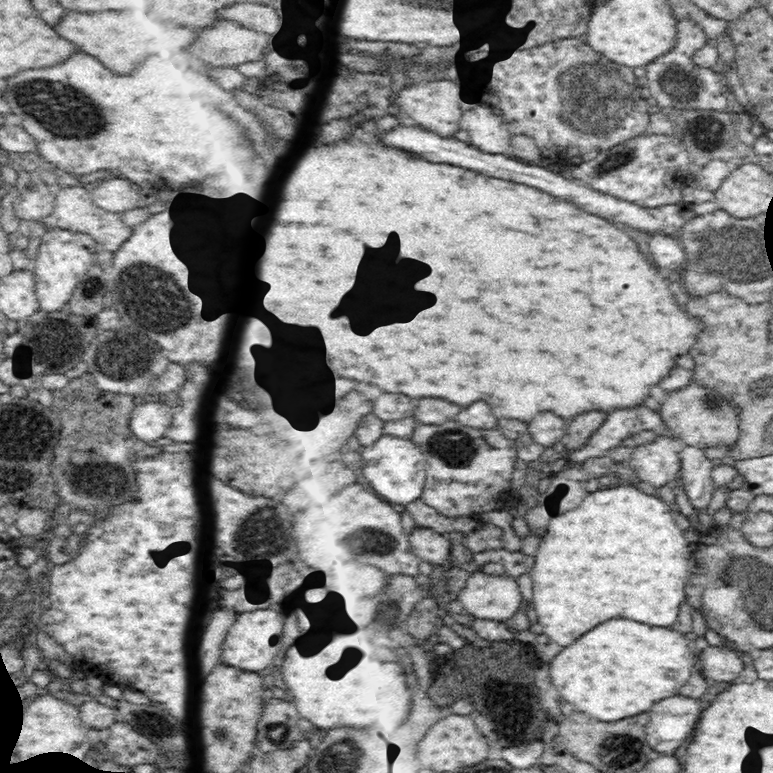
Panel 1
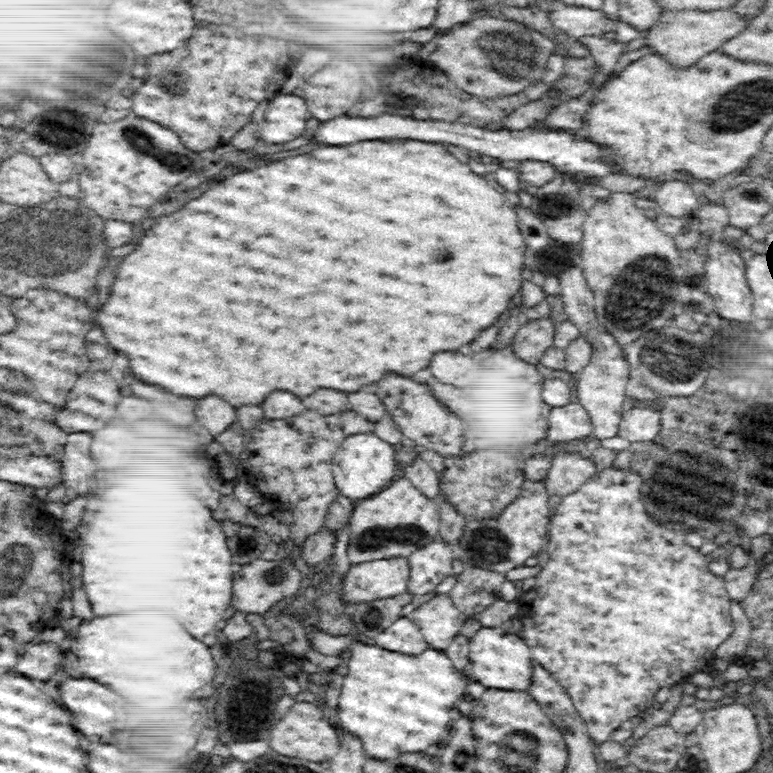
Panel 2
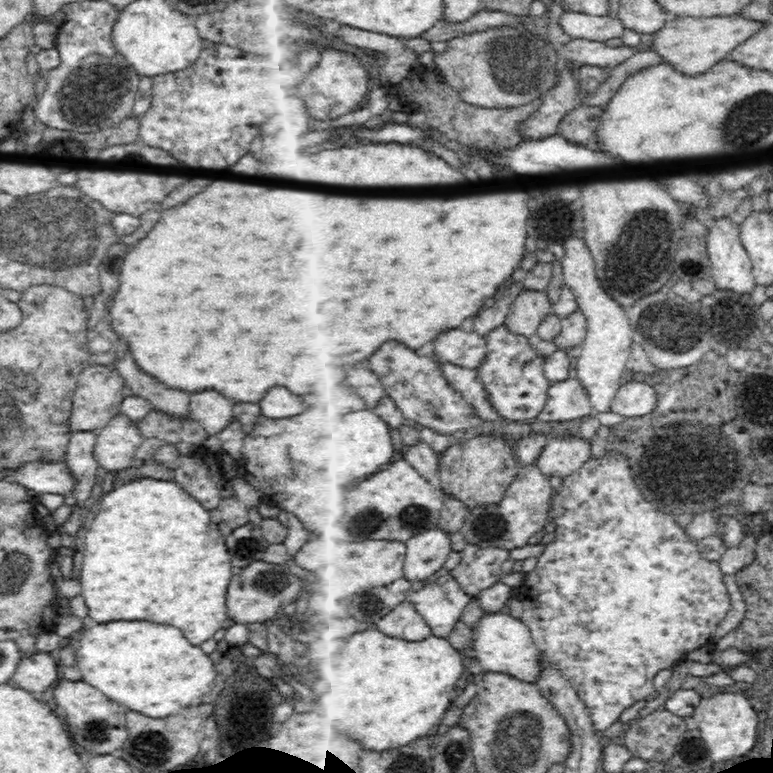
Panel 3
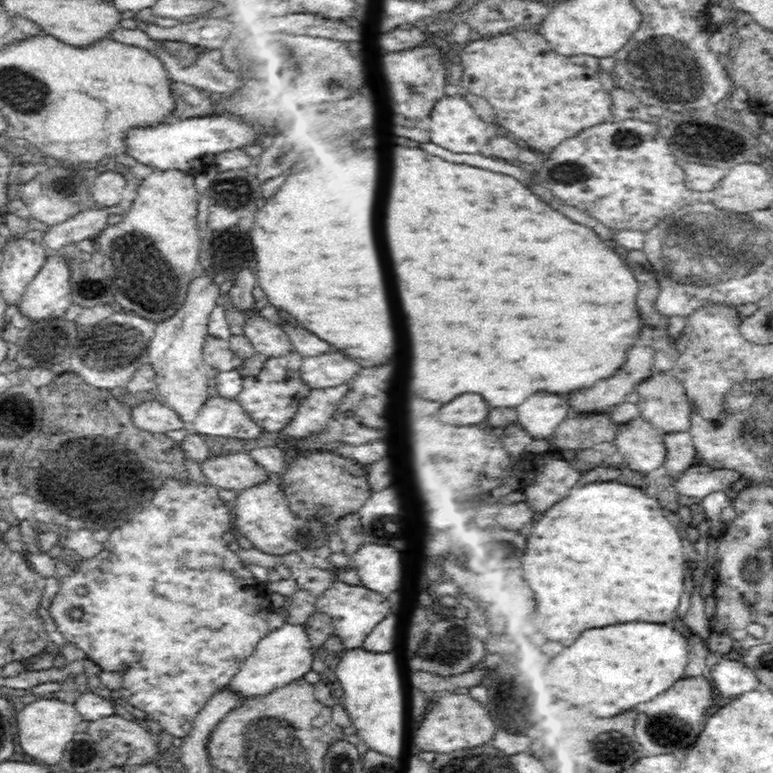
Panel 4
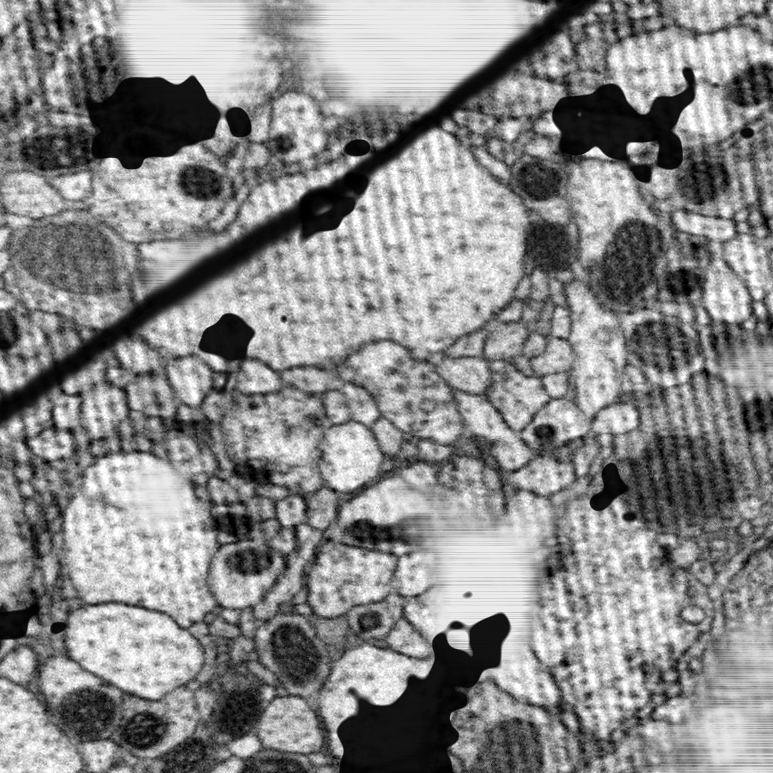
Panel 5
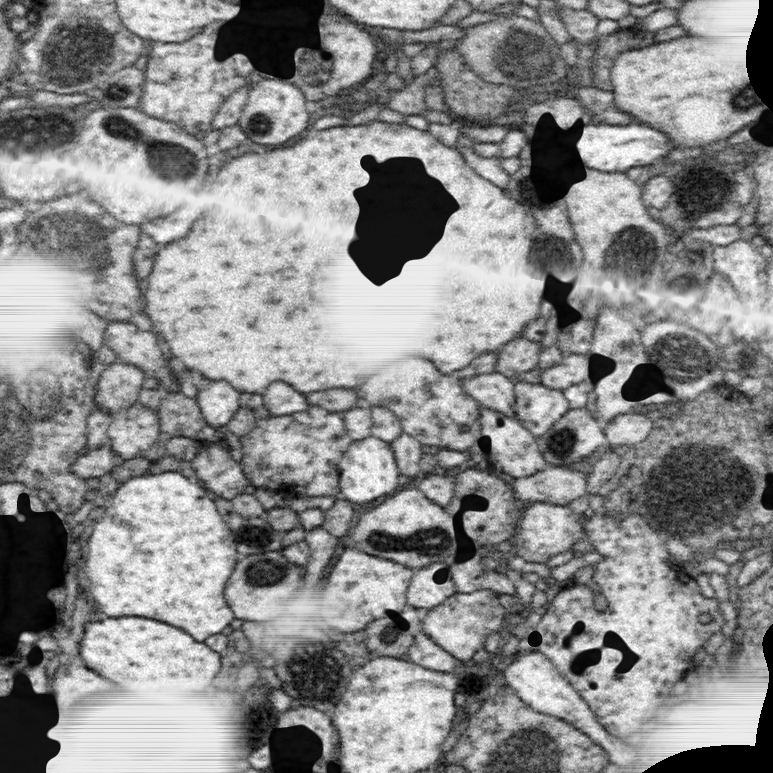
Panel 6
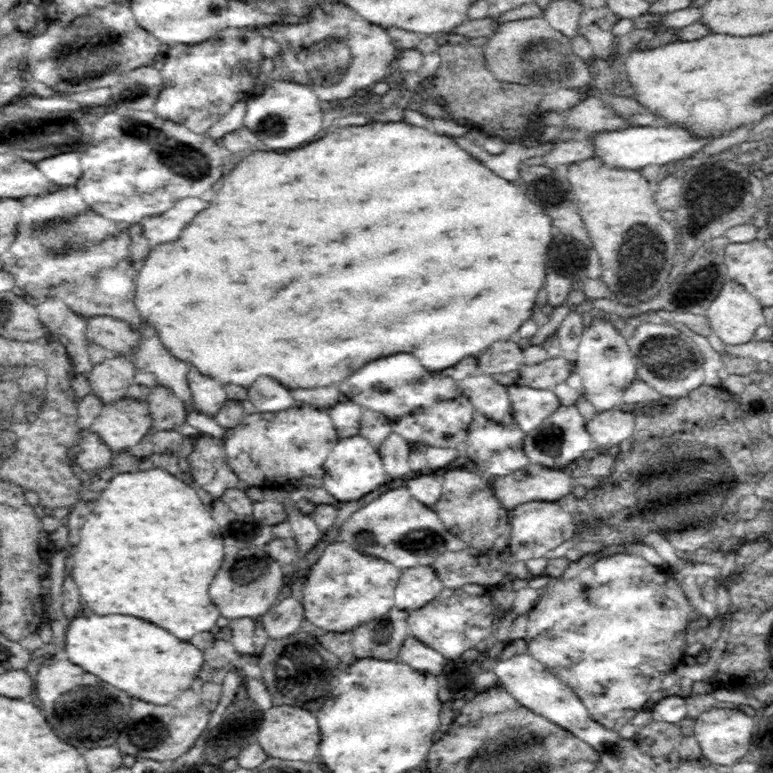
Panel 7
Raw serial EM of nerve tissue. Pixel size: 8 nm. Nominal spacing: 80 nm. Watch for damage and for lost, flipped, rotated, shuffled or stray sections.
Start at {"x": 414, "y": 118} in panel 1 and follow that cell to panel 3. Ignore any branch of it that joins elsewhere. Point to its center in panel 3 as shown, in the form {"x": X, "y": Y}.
{"x": 338, "y": 85}

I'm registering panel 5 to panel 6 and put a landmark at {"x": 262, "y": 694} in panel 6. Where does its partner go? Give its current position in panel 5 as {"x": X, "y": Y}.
{"x": 243, "y": 683}

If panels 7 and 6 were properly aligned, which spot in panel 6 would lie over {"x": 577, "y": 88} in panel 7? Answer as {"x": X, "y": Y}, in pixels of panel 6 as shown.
{"x": 565, "y": 85}

